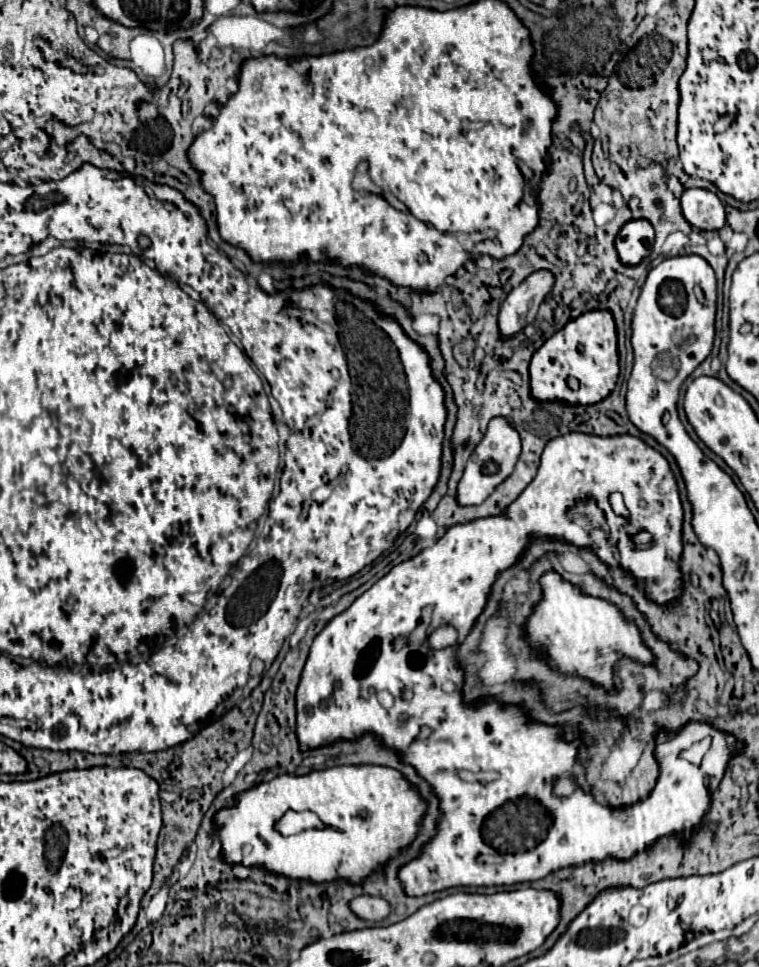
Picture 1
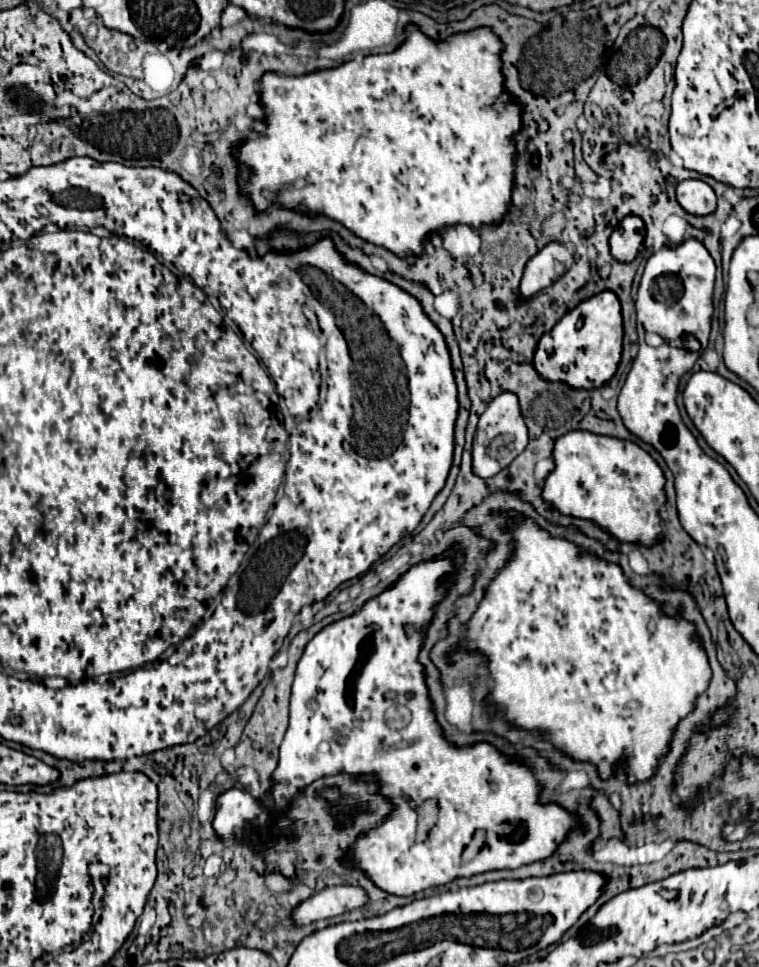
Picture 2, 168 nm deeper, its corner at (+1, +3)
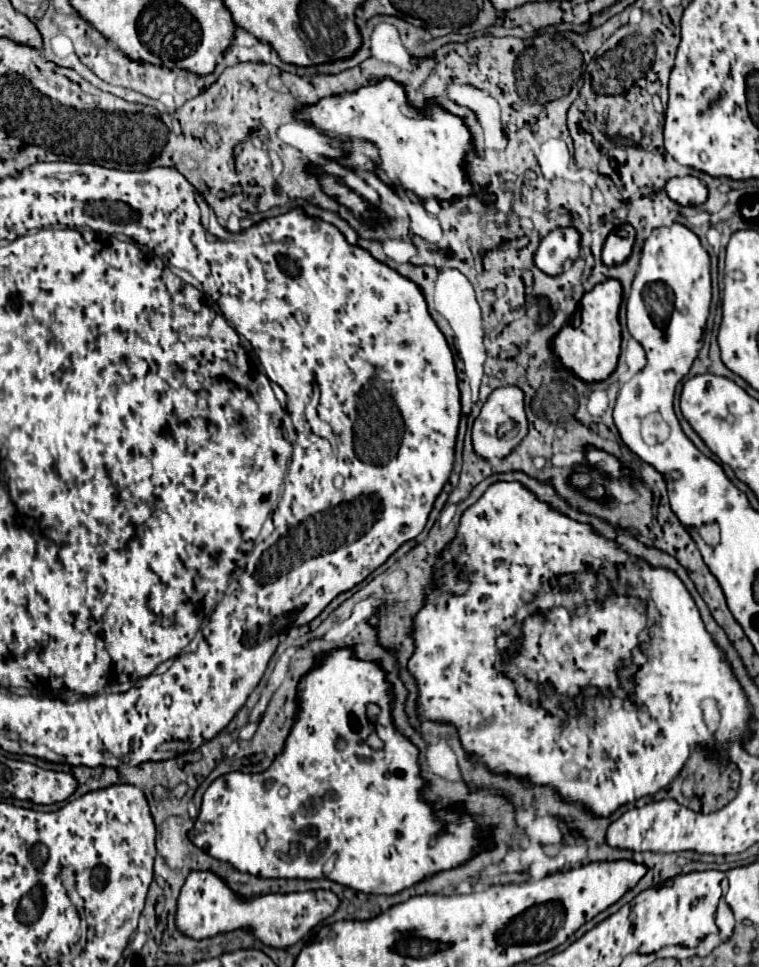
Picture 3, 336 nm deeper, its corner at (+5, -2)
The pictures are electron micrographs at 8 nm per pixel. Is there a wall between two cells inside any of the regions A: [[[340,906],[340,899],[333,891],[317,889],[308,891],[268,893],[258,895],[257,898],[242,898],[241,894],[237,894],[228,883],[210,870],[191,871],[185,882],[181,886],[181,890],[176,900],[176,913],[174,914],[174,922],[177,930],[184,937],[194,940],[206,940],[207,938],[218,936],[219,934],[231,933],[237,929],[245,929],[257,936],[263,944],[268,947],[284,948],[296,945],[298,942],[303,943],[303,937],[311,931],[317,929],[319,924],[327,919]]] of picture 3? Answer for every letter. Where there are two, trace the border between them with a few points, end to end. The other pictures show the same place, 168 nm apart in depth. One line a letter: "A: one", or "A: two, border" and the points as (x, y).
A: one

